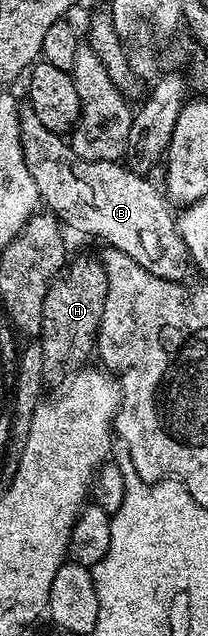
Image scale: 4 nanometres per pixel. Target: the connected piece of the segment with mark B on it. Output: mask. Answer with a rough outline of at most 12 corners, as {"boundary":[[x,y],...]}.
{"boundary":[[20,114],[24,164],[58,220],[160,279],[192,263],[169,197]]}

